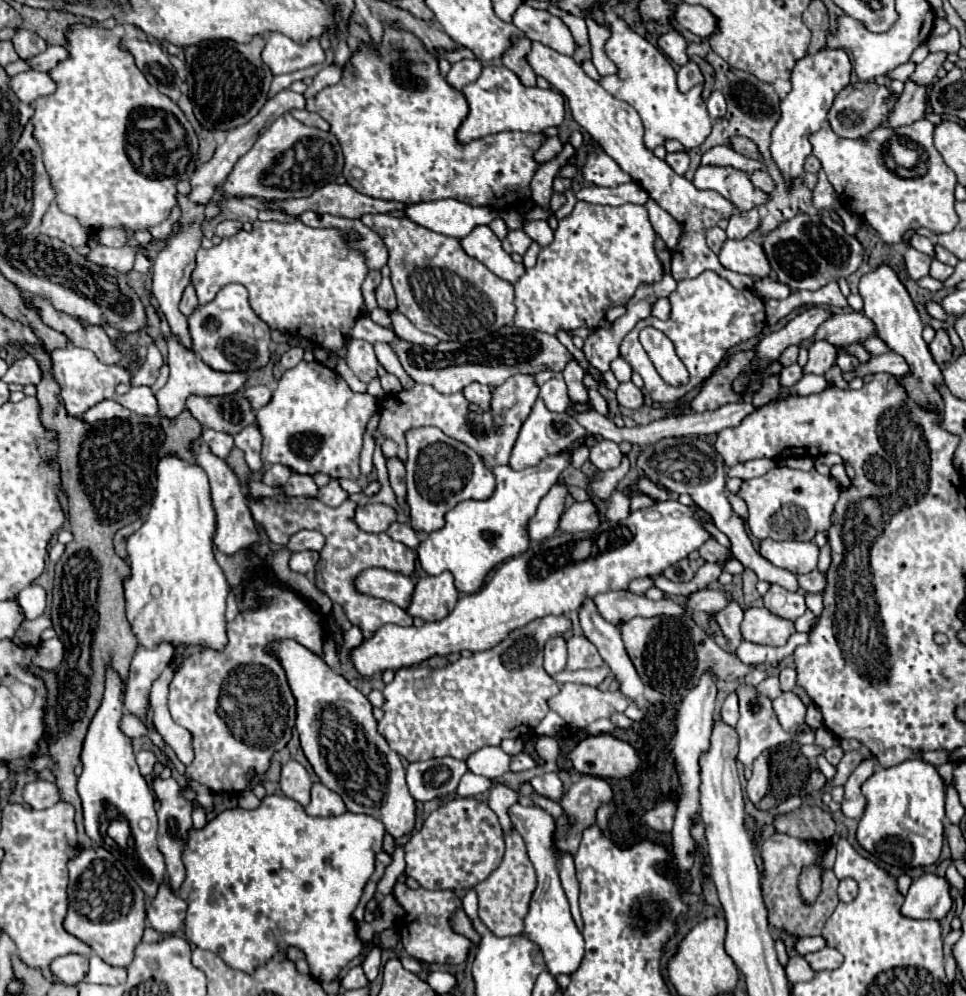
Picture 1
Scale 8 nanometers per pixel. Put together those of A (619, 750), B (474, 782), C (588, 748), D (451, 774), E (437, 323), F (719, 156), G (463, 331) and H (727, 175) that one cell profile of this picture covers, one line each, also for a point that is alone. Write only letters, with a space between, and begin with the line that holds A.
A C
B
D
E G
F
H

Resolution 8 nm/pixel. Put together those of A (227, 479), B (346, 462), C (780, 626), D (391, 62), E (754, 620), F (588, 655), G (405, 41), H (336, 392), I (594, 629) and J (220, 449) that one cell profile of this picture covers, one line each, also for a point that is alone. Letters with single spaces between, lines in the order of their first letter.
A
B H
C E
D G
F
I
J

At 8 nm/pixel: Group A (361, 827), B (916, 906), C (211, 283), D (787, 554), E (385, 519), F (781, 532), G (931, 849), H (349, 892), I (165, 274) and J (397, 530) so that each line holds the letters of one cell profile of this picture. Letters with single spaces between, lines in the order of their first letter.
A H
B
C
D
E
F
G
I
J

